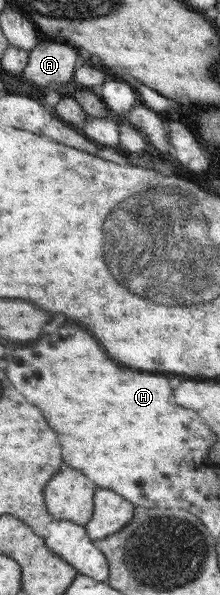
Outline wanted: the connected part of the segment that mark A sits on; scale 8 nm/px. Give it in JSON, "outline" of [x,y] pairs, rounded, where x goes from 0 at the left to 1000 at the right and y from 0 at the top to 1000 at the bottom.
{"outline":[[[223,66],[132,86],[127,96],[109,129],[145,136],[155,146],[200,150],[286,146],[327,136],[336,119],[395,106],[314,76]]]}

